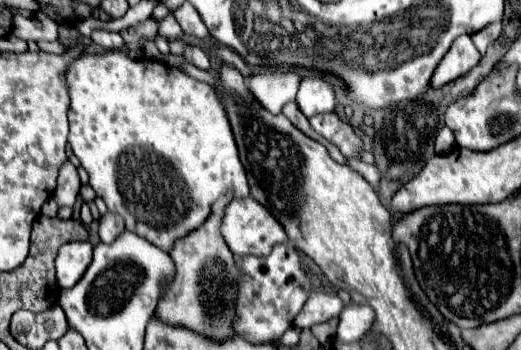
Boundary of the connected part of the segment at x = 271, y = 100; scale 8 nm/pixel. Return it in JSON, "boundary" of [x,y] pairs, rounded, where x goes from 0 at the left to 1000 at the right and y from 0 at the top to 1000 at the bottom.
{"boundary":[[[566,194],[512,200],[478,223],[478,257],[516,320],[536,326],[539,309],[566,286],[578,240],[578,211]]]}

